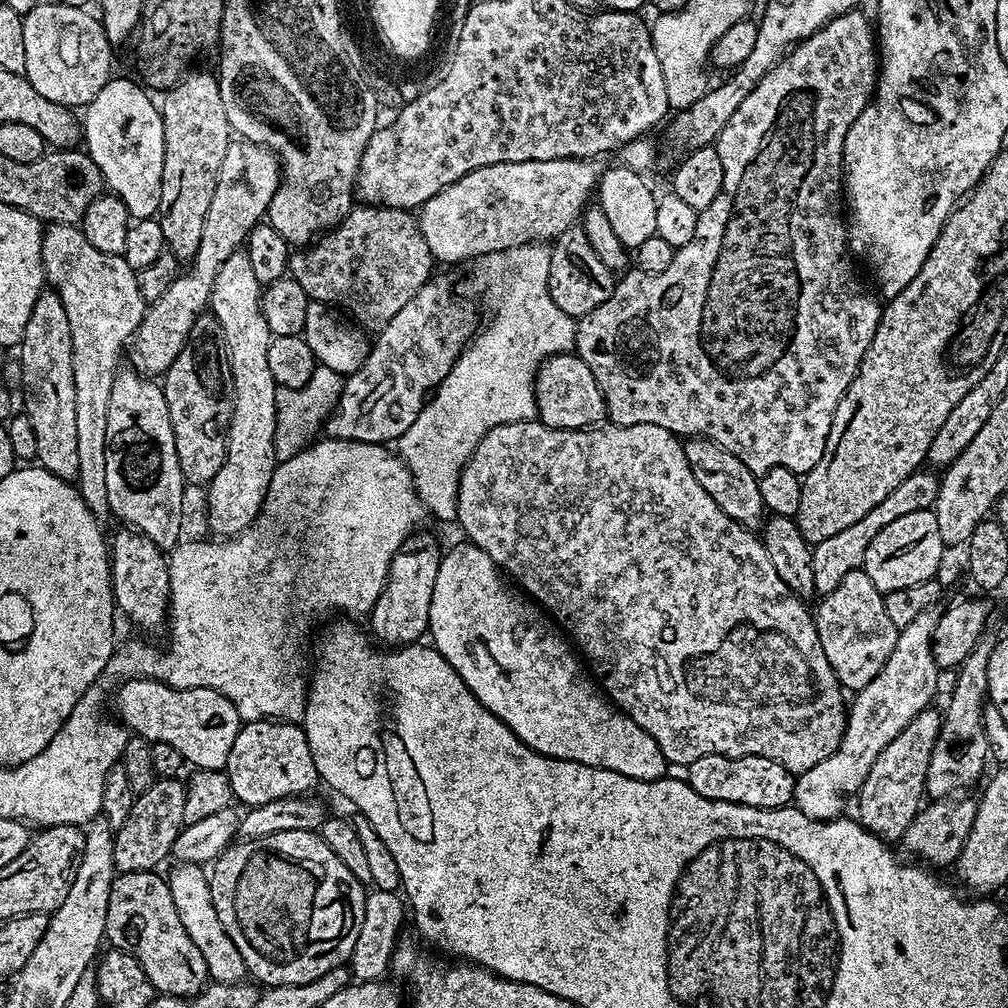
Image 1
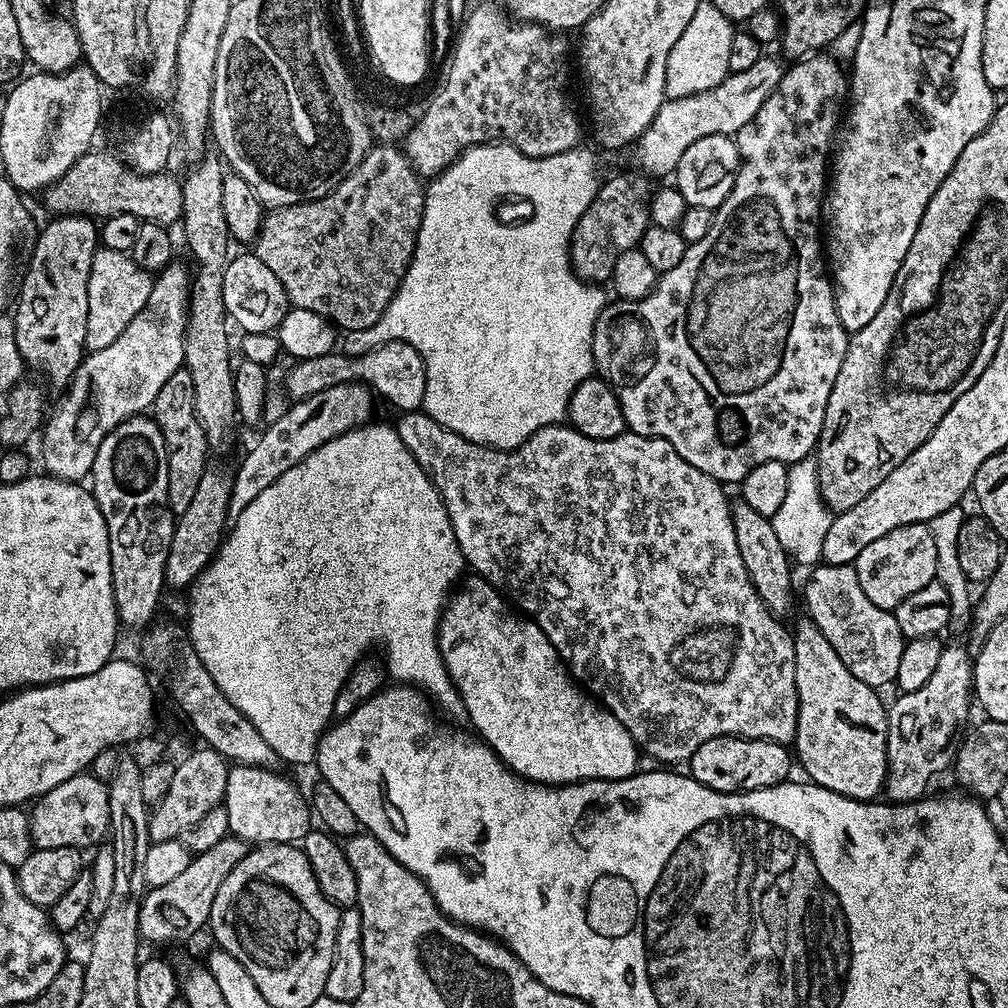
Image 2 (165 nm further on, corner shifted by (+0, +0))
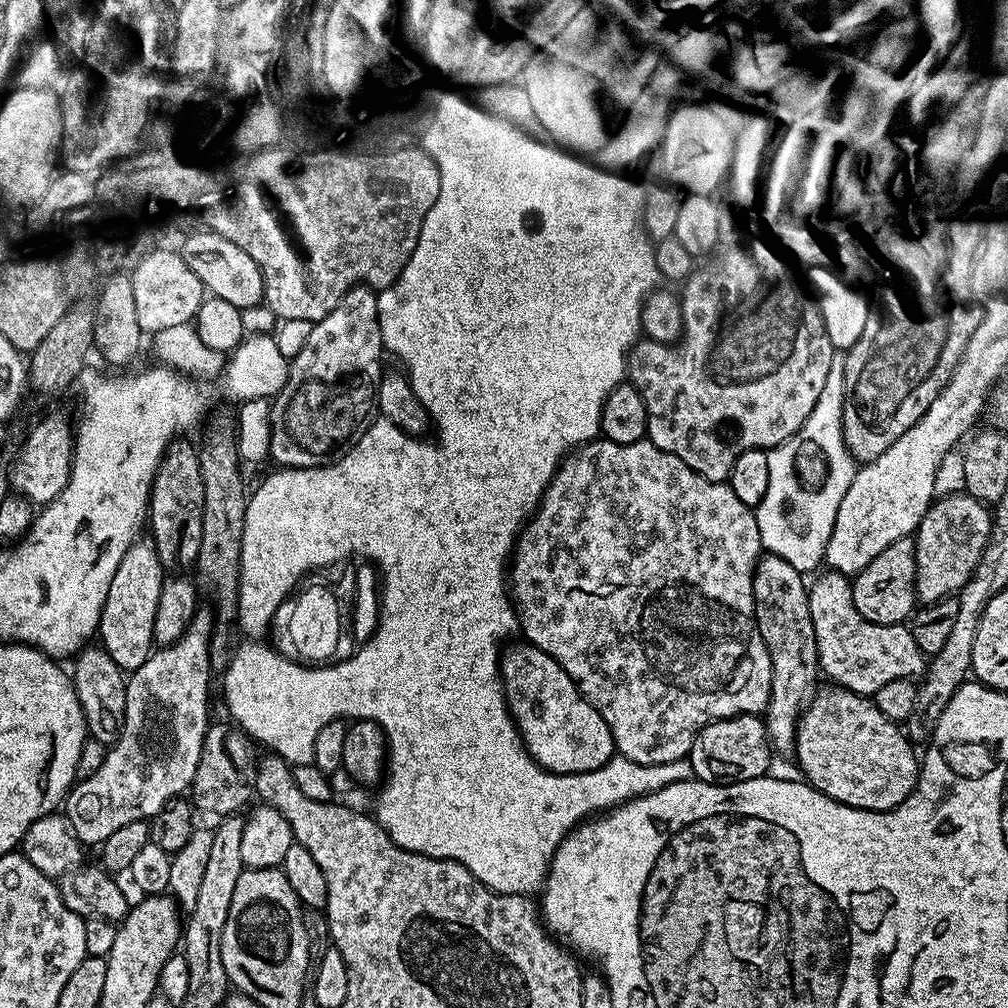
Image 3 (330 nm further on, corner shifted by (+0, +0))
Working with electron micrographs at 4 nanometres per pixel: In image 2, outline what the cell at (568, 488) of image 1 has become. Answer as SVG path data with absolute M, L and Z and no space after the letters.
M423 410L400 412L398 418L400 421L394 424L398 436L444 500L465 565L496 589L502 589L503 595L544 631L568 665L568 671L599 703L616 715L618 722L626 726L647 755L653 756L657 762L664 763L665 760L668 763L665 765L675 766L691 761L694 750L715 736L745 736L748 740L773 740L785 746L795 741L798 686L794 680L792 633L780 625L783 623L772 615L750 582L742 554L738 554L738 538L734 538L730 500L724 497L725 489L720 481L690 466L670 442L657 436L639 436L625 431L622 436L599 440L582 434L577 428L558 423L538 429L517 448L487 448L485 444L471 444Z

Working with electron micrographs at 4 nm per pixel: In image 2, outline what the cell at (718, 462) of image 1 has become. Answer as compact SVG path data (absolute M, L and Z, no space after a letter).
M742 498L737 499L737 504L735 501L731 505L731 509L734 538L738 538L738 554L742 554L742 562L746 566L750 582L756 593L762 598L764 605L771 610L772 615L784 618L788 607L792 604L793 565L790 563L789 552L783 548L781 542L778 542L769 517L758 514L758 510L754 510L754 506L750 506Z

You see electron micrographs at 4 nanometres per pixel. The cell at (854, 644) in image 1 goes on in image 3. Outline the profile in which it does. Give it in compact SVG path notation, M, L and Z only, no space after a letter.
M824 570L824 573L813 584L811 581L808 588L808 605L810 618L814 622L814 638L820 659L819 671L823 675L825 672L831 683L839 684L841 688L848 688L860 696L871 697L878 690L882 690L886 682L923 677L926 671L926 657L914 642L911 627L904 624L875 624L862 618L862 614L858 614L854 606L852 580L843 572Z

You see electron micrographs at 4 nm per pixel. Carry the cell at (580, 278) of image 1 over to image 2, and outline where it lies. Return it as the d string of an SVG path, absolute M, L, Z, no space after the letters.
M620 172L609 180L605 179L586 214L578 218L578 226L572 232L568 247L568 257L572 259L572 268L580 279L589 282L611 281L618 254L627 248L637 247L638 238L650 225L648 202L654 188L648 185L647 175L636 172Z

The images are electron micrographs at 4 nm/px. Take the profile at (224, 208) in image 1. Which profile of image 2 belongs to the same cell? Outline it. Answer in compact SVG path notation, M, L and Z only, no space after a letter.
M173 262L153 279L150 298L146 298L146 306L134 314L130 326L97 352L88 352L80 362L80 368L74 373L72 379L63 393L56 413L47 417L42 428L44 436L44 468L52 476L64 480L60 482L80 482L89 475L94 466L94 458L98 454L98 446L123 420L131 416L147 413L158 398L158 390L166 386L170 374L174 374L184 363L184 335L188 321L188 290L190 287L190 268L187 263Z

